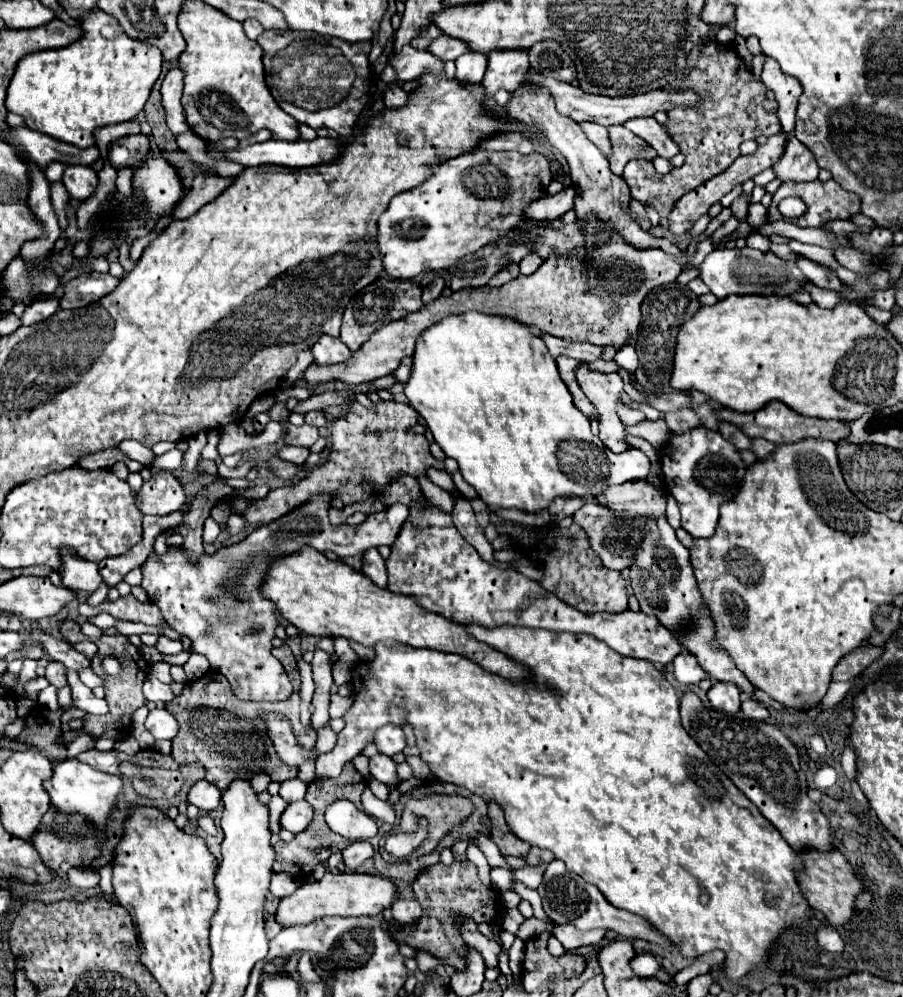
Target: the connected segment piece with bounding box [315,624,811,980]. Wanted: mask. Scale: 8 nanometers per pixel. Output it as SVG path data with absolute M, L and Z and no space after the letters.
M483 628L469 630L471 636L477 640L485 640L489 646L497 648L517 664L525 666L529 670L529 678L523 682L511 682L507 678L495 676L485 672L481 666L473 664L471 660L455 654L445 654L437 650L426 648L413 648L409 645L392 641L381 641L375 644L375 658L367 664L365 674L353 674L351 676L351 698L353 704L345 712L345 728L337 734L337 744L329 754L321 754L315 762L315 778L337 778L343 770L343 766L355 758L365 744L373 742L373 734L377 728L385 724L395 726L413 726L417 746L421 750L421 758L429 764L431 772L441 782L451 782L457 786L467 788L471 794L483 796L487 800L495 800L505 814L507 826L515 836L521 840L527 840L527 844L551 850L555 858L563 860L565 866L571 872L577 872L587 882L595 884L609 904L615 908L623 908L627 912L633 912L637 916L643 916L653 928L663 932L667 938L671 938L673 944L679 946L681 954L687 958L697 958L711 950L725 950L725 974L735 980L743 974L747 974L753 966L759 966L767 960L769 950L775 942L775 938L781 934L783 926L801 922L803 926L809 924L811 908L807 900L803 898L795 870L799 870L801 862L797 852L781 838L781 834L769 824L769 820L747 800L719 768L713 768L711 760L707 760L707 754L687 736L685 728L679 720L679 696L675 694L675 688L669 684L669 680L659 672L649 660L627 660L627 656L619 656L617 652L611 652L607 644L601 640L595 640L587 634L571 634L571 632L547 632L543 628Z

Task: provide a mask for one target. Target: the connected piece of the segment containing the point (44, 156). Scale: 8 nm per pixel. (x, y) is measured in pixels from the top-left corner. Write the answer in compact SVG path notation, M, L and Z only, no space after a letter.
M11 128L7 134L3 134L3 140L29 154L29 158L41 168L47 168L49 162L89 166L99 158L99 150L95 146L85 150L71 148L71 144L51 140L51 136L43 136L41 132L29 128Z

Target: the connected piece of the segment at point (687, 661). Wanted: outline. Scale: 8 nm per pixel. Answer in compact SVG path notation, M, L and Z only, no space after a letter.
M683 650L679 656L675 656L673 674L675 674L677 682L681 682L681 684L699 684L701 680L707 678L707 672L703 672L703 668L695 660L695 656L691 656L687 650Z

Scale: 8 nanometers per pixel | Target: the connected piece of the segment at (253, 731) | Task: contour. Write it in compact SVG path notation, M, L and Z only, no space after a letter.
M283 644L279 648L273 648L271 652L275 658L281 660L281 664L287 670L287 676L291 678L293 684L293 694L279 704L259 704L259 702L243 702L239 700L229 684L227 678L219 672L211 672L199 680L189 682L179 696L175 696L167 704L167 712L175 716L179 722L179 734L173 738L173 760L177 764L189 764L189 762L201 762L207 770L205 780L215 784L221 792L235 780L235 776L247 776L253 778L257 772L265 772L271 776L273 782L283 782L289 778L297 778L299 770L295 766L287 766L279 760L277 754L273 754L273 746L257 746L257 740L261 734L267 734L263 716L265 714L281 714L291 722L293 734L297 742L305 748L311 750L315 746L315 730L313 728L303 728L299 722L299 668L295 662L293 652Z

